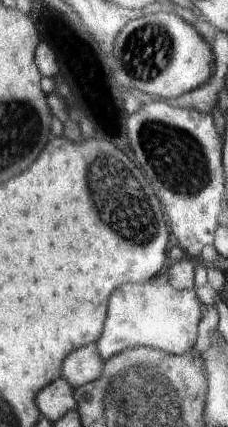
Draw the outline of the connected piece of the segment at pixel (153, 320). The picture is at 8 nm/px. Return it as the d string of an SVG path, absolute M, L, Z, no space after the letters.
M153 280L140 284L123 284L119 289L111 293L107 299L106 314L103 320L103 327L99 337L94 341L94 348L101 361L105 361L109 356L115 355L124 349L135 346L147 346L172 356L185 353L195 342L196 329L199 319L202 317L201 303L194 294L195 286L188 290L176 290L169 284L159 285Z

